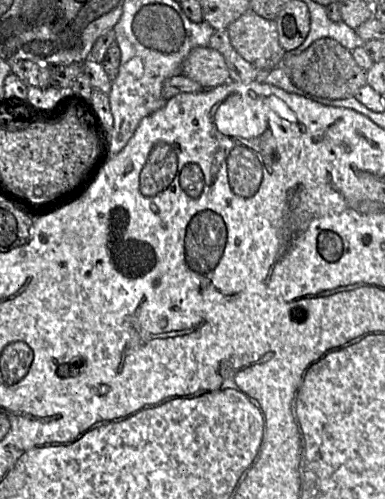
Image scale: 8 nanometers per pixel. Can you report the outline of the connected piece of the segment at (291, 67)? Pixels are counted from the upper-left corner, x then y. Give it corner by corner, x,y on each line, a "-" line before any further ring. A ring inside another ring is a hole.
324,37
314,41
299,55
291,55
290,53
292,51
293,50
288,52
285,51
285,55
281,60
279,67
283,68
294,86
307,93
325,99
346,99
354,97
356,91
367,84
367,71
358,66
350,50
344,48
339,42
332,38

